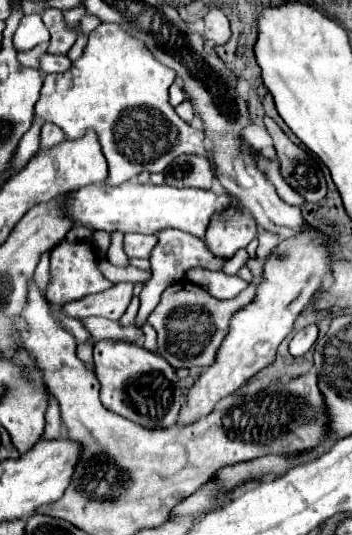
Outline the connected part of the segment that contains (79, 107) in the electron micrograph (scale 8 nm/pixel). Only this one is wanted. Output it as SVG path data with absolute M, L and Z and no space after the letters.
M99 24L89 34L89 44L83 56L73 62L73 68L63 74L47 74L41 88L41 98L35 106L35 114L45 122L57 124L67 138L79 138L89 128L93 128L99 136L103 154L109 164L109 176L105 184L123 184L137 176L139 172L161 172L163 162L171 162L181 154L207 154L205 152L205 134L201 130L185 124L177 112L169 106L169 86L175 80L175 72L155 60L149 48L131 38L117 24Z

